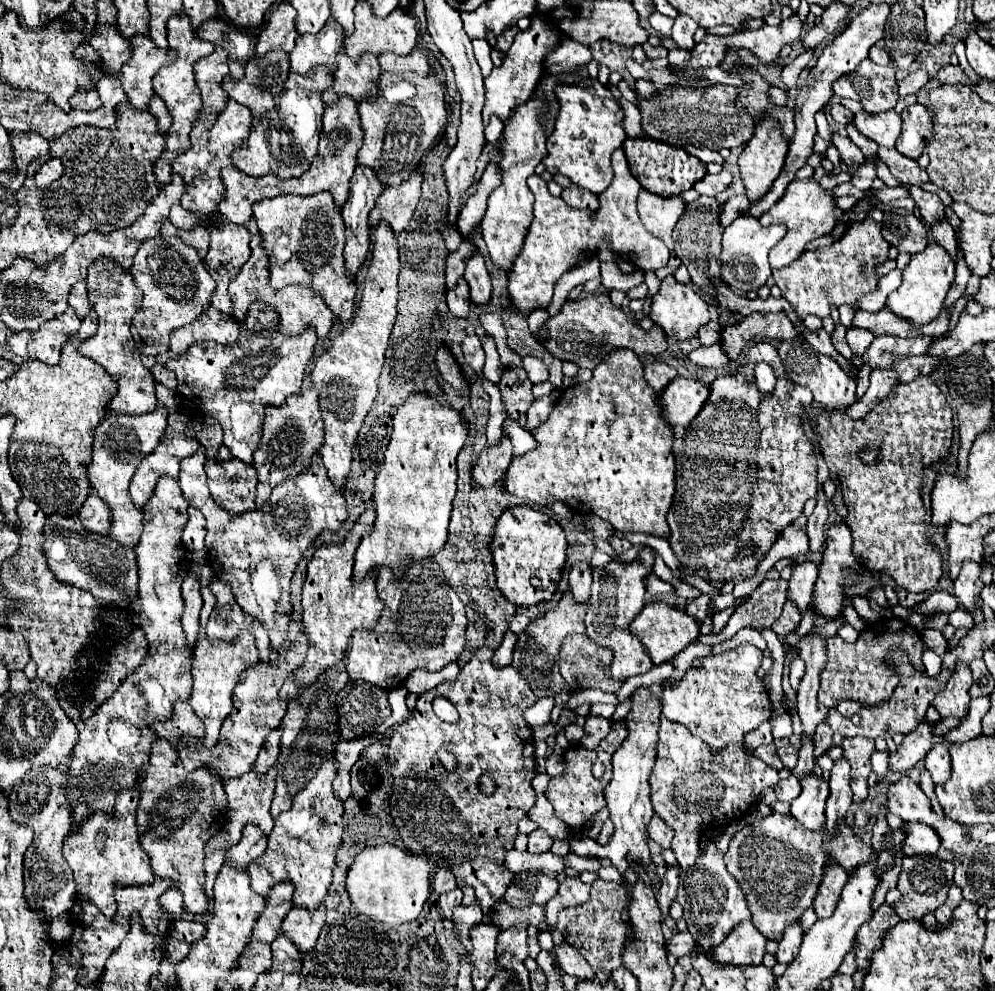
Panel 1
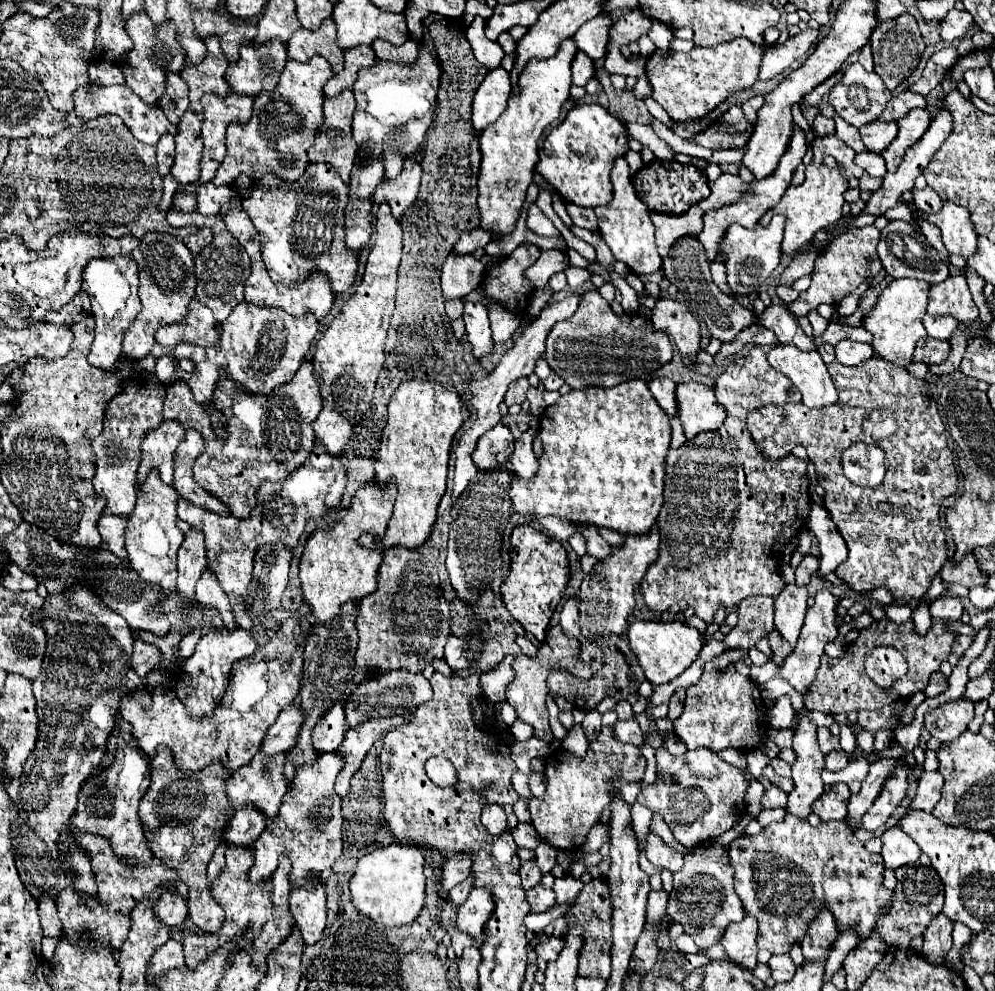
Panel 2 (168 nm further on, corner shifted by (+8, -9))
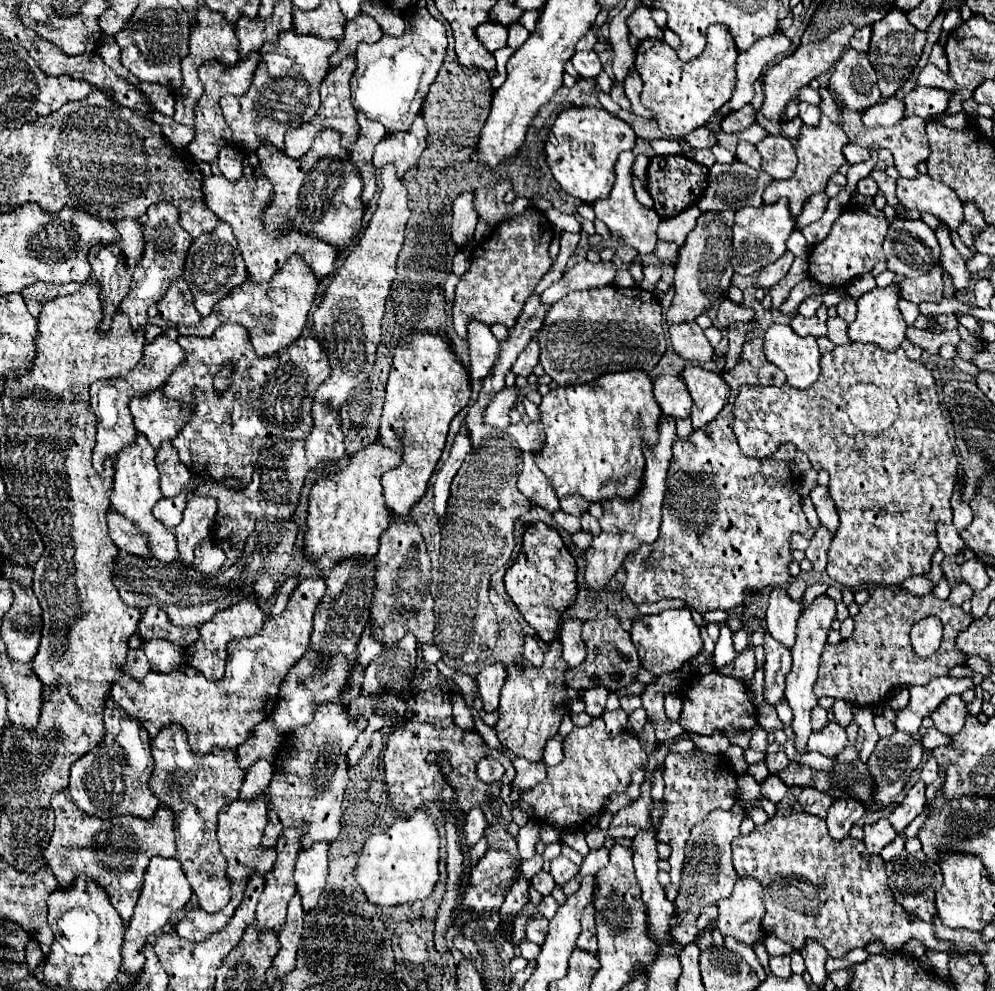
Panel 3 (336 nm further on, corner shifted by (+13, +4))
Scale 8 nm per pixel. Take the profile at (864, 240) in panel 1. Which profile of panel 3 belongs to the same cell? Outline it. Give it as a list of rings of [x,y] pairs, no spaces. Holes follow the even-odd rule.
[[[845,208],[843,214],[833,222],[833,228],[829,232],[829,236],[815,244],[813,250],[811,250],[811,256],[809,256],[809,276],[819,282],[821,286],[827,286],[827,288],[843,288],[847,286],[847,282],[851,282],[853,278],[859,278],[867,272],[871,272],[875,268],[877,262],[885,262],[885,254],[883,254],[883,240],[885,240],[885,232],[887,232],[889,224],[885,218],[879,218],[879,216],[871,216],[867,210],[863,208]]]

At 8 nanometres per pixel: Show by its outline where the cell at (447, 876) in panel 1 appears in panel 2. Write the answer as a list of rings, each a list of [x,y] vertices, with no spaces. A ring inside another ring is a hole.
[[[456,855],[452,859],[448,859],[444,865],[442,865],[442,877],[440,877],[440,887],[442,887],[442,893],[450,891],[454,885],[462,883],[468,875],[470,875],[470,857],[466,855]]]

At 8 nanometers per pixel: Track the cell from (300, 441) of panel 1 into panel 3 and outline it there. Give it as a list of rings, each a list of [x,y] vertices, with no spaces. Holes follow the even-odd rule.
[[[223,324],[217,328],[213,336],[197,338],[197,336],[179,336],[177,342],[181,348],[185,348],[185,364],[179,364],[173,374],[169,376],[163,392],[167,398],[177,398],[183,402],[195,400],[195,412],[191,420],[185,424],[185,428],[171,440],[175,446],[181,462],[189,468],[191,474],[201,474],[205,480],[223,480],[227,476],[241,480],[243,484],[249,484],[249,478],[253,474],[259,450],[265,446],[271,446],[275,438],[305,438],[311,432],[311,406],[315,390],[321,382],[329,378],[329,358],[325,348],[321,348],[317,336],[313,336],[311,328],[305,328],[303,336],[289,344],[289,348],[283,348],[277,352],[277,356],[257,356],[253,352],[253,346],[249,344],[249,332],[245,326],[239,324]],[[233,360],[235,362],[235,374],[231,388],[219,398],[213,392],[213,376],[221,368],[223,362]]]

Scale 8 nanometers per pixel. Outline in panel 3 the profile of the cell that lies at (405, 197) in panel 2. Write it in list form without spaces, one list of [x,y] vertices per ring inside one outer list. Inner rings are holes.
[[[423,112],[417,114],[417,120],[411,124],[407,132],[395,132],[387,134],[375,148],[373,164],[375,168],[383,168],[385,164],[395,164],[397,174],[403,176],[421,156],[425,150],[425,138],[427,128],[423,120]]]

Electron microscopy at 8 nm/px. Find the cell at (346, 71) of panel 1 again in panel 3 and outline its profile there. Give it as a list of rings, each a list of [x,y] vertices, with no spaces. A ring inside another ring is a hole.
[[[361,12],[361,16],[357,16],[357,20],[351,20],[345,26],[345,38],[339,44],[339,52],[341,52],[341,56],[355,54],[355,48],[359,42],[377,42],[377,40],[381,40],[381,36],[383,36],[383,32],[381,32],[379,24],[371,16],[365,16]]]

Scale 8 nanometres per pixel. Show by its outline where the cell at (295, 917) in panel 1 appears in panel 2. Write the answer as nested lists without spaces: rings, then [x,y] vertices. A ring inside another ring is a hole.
[[[316,879],[316,891],[296,889],[290,893],[290,915],[304,937],[304,945],[314,945],[326,927],[326,893],[322,879]]]

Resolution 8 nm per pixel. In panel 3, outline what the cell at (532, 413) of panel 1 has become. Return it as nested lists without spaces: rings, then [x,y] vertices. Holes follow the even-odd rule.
[[[523,452],[523,470],[517,482],[517,488],[537,506],[549,510],[551,514],[555,514],[557,510],[561,510],[559,506],[559,498],[553,492],[553,486],[547,482],[547,478],[543,476],[543,472],[537,468],[533,454],[531,452]]]

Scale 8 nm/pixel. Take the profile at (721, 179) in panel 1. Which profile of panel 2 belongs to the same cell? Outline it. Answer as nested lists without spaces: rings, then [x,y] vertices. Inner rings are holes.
[[[722,173],[716,181],[710,183],[710,197],[702,199],[698,205],[702,211],[710,211],[710,209],[718,209],[722,205],[734,203],[738,201],[738,197],[748,189],[746,183],[742,183],[742,179],[738,175],[730,175],[730,173]]]

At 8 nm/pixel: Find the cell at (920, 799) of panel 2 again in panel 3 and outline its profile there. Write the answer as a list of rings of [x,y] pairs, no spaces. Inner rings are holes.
[[[919,780],[909,790],[905,800],[901,800],[897,804],[897,808],[893,808],[889,814],[889,822],[899,836],[903,836],[905,828],[923,812],[923,806],[925,806],[925,784]]]

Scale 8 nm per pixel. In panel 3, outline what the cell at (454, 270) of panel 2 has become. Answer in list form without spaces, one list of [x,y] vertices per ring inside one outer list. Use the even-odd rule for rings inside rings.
[[[463,192],[453,202],[453,228],[451,236],[457,246],[463,246],[473,238],[477,226],[477,212],[473,208],[473,192]]]

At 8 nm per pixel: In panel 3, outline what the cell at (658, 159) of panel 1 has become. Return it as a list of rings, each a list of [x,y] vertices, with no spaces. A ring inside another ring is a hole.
[[[655,156],[647,170],[647,190],[655,200],[655,212],[667,220],[689,208],[689,204],[697,204],[697,196],[705,190],[705,180],[709,176],[709,168],[685,158],[685,156]]]

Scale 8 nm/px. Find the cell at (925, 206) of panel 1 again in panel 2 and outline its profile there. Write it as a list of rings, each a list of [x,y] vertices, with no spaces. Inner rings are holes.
[[[918,217],[918,225],[920,225],[920,233],[926,237],[926,241],[940,253],[942,261],[948,265],[948,253],[946,253],[946,249],[944,249],[944,243],[942,243],[942,237],[940,237],[940,233],[938,233],[938,227],[934,227],[934,225],[928,223],[928,221],[922,221],[922,217]]]

